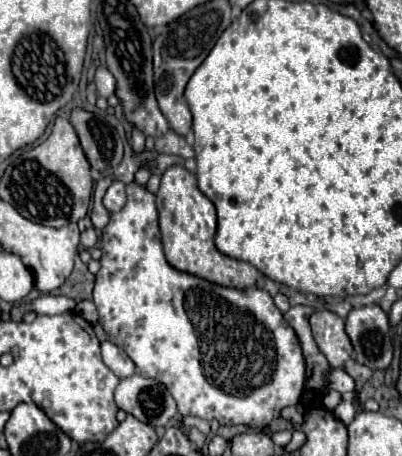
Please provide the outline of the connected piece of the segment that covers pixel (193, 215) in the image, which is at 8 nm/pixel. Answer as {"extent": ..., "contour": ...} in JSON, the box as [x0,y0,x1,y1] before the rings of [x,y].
{"extent":[157,164,259,288],"contour":[[[173,164],[173,166],[169,166],[163,172],[161,186],[159,186],[159,192],[157,192],[157,210],[159,210],[159,228],[161,228],[161,236],[163,236],[163,248],[165,248],[167,262],[171,266],[175,266],[177,270],[201,276],[201,278],[205,278],[209,282],[215,282],[215,284],[221,284],[221,286],[229,286],[229,288],[249,288],[249,286],[253,286],[257,282],[259,270],[253,264],[229,258],[229,256],[221,254],[215,248],[215,242],[213,242],[215,232],[217,232],[217,212],[215,212],[215,206],[197,188],[195,174],[189,172],[189,170],[185,170],[181,164]]]}

